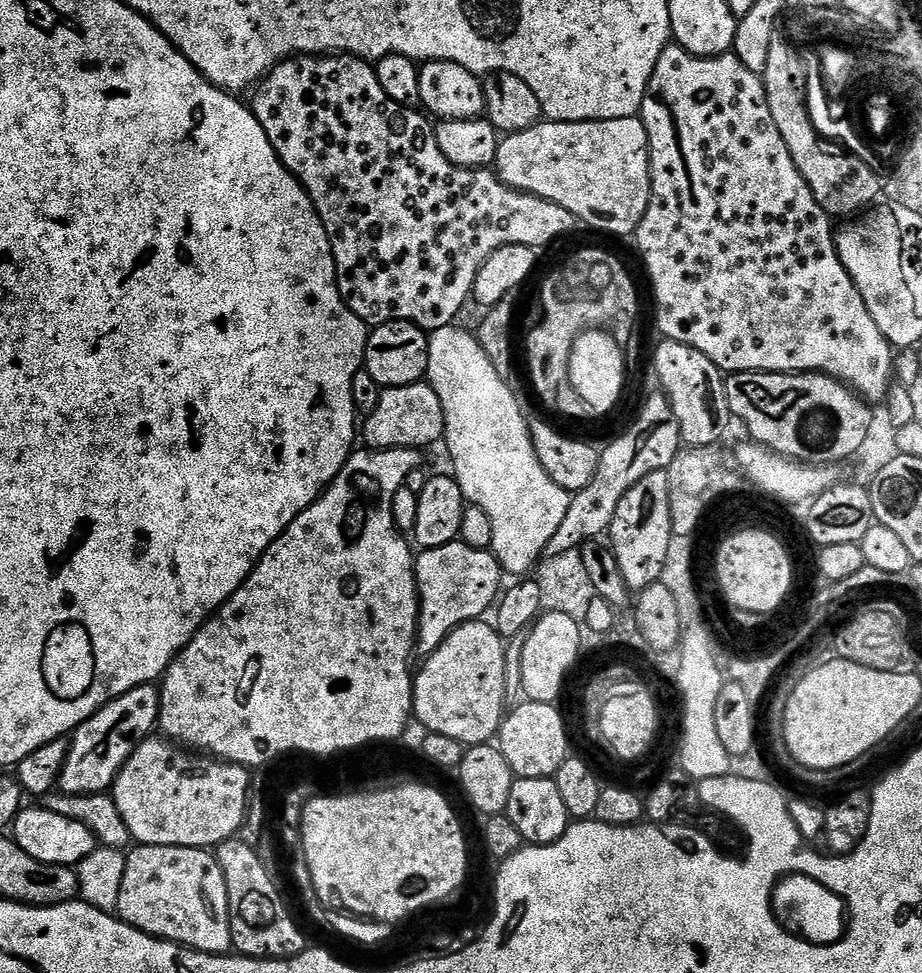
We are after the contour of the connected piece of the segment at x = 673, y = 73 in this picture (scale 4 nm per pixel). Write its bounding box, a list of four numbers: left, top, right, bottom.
[634,42,894,402]

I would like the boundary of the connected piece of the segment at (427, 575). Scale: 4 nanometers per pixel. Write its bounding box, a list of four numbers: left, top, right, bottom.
[414,542,502,658]

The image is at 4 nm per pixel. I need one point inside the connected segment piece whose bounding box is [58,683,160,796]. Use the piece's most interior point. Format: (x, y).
(98, 749)

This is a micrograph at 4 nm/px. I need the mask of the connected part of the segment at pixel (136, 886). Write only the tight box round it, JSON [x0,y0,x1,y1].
[116,844,233,956]

